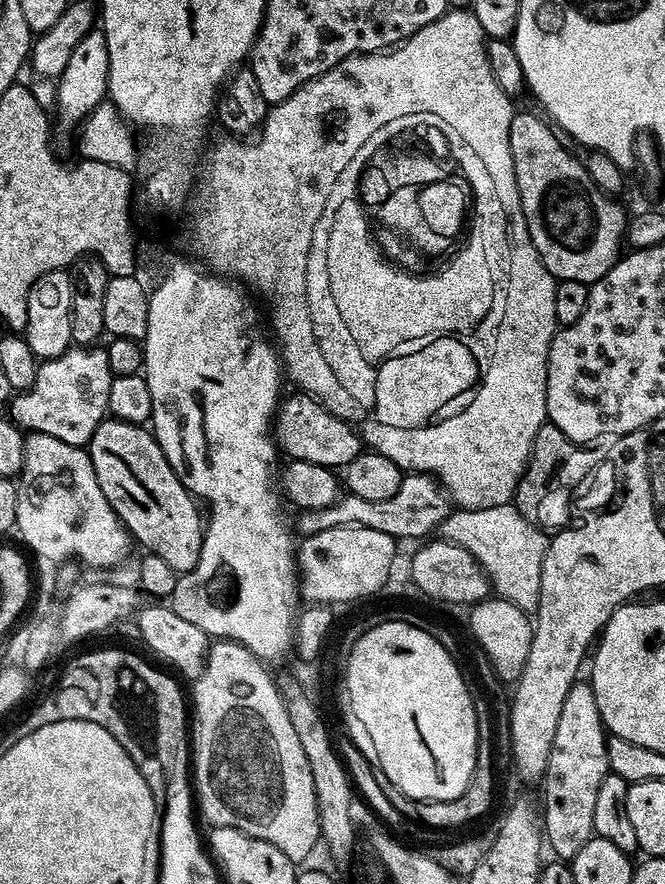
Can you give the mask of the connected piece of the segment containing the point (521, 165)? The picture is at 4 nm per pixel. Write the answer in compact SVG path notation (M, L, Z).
M520 111L510 122L510 158L514 158L522 214L546 270L557 281L573 280L591 286L620 259L629 217L624 216L621 201L605 194L592 181L583 159L575 160L560 145L561 137L545 124L534 113Z

